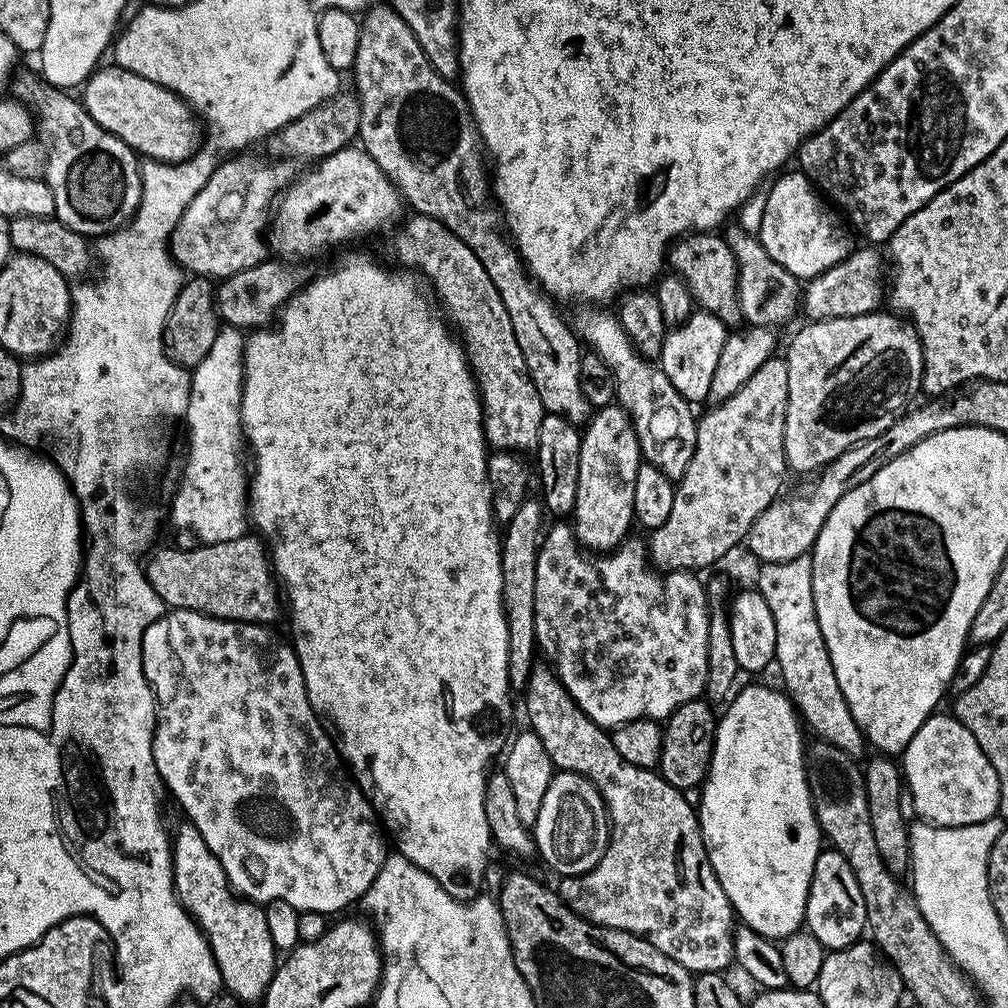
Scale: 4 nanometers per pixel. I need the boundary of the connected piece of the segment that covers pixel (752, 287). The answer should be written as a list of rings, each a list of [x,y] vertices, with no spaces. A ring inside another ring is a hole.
[[[733,226],[726,232],[726,239],[730,250],[736,259],[738,266],[738,286],[736,287],[736,297],[740,303],[740,314],[743,323],[748,326],[766,327],[773,330],[779,329],[779,324],[784,324],[791,318],[802,304],[802,284],[795,276],[791,276],[786,269],[778,266],[774,258],[766,254],[766,246],[762,246],[759,235],[744,231],[739,226]]]

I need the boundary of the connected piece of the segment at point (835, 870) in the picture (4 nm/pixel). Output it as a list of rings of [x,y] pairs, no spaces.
[[[835,850],[821,851],[820,857],[814,862],[814,874],[808,887],[808,901],[804,911],[807,931],[822,942],[826,950],[837,948],[849,948],[852,944],[861,939],[860,935],[865,935],[868,923],[866,922],[866,902],[862,902],[862,890],[858,886],[858,878],[854,878],[854,870],[850,870],[850,862],[842,858],[842,854]]]

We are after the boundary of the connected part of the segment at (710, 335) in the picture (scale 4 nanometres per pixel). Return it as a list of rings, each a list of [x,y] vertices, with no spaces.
[[[696,310],[685,323],[671,329],[667,338],[664,339],[658,363],[670,379],[670,384],[689,403],[698,404],[700,401],[703,403],[707,399],[710,383],[727,335],[727,325],[724,325],[716,315]]]

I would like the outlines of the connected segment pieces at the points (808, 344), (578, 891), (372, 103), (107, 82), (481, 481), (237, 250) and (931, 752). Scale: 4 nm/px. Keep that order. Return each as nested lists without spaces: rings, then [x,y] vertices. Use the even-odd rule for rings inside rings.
[[[877,310],[850,318],[814,320],[805,325],[797,330],[786,353],[788,405],[784,423],[784,457],[793,473],[815,473],[854,445],[878,438],[882,430],[890,430],[897,418],[909,411],[912,395],[916,391],[919,393],[924,383],[924,351],[920,335],[907,319],[891,311]]]
[[[533,663],[523,696],[524,712],[528,715],[527,727],[542,738],[542,746],[546,746],[546,754],[550,754],[553,769],[585,776],[600,791],[608,809],[610,835],[606,850],[589,872],[581,876],[565,876],[559,881],[558,891],[564,905],[592,924],[642,937],[662,950],[662,954],[674,958],[674,962],[681,964],[687,972],[723,973],[724,967],[734,960],[732,903],[726,898],[726,890],[722,890],[710,866],[704,839],[700,836],[698,812],[693,805],[692,808],[688,805],[684,797],[687,795],[666,783],[659,771],[626,762],[626,758],[614,750],[611,735],[576,705],[547,663]]]
[[[387,2],[375,4],[363,13],[360,20],[358,54],[350,69],[351,75],[356,75],[354,95],[360,101],[359,147],[370,154],[374,162],[378,162],[378,170],[390,178],[393,186],[400,191],[403,203],[407,207],[409,204],[413,213],[442,222],[442,226],[458,234],[458,238],[474,250],[478,262],[486,266],[486,274],[490,274],[494,286],[498,286],[498,294],[502,294],[502,302],[506,302],[506,314],[510,314],[514,338],[518,338],[522,358],[526,358],[526,370],[530,370],[530,378],[538,390],[538,398],[542,398],[545,413],[562,416],[570,424],[587,425],[594,409],[586,402],[580,385],[581,341],[569,321],[567,324],[556,313],[557,305],[553,297],[529,276],[502,223],[499,207],[494,206],[494,196],[490,191],[490,172],[484,169],[486,156],[482,151],[480,135],[476,132],[476,123],[472,121],[472,111],[464,101],[463,91],[430,66],[430,58],[422,54],[422,46],[418,46],[418,38],[414,38],[410,26],[398,18]]]
[[[105,66],[97,67],[96,71],[84,81],[82,85],[82,103],[85,110],[90,114],[90,118],[94,118],[94,122],[98,122],[98,126],[102,126],[102,130],[106,130],[110,134],[114,134],[118,138],[122,138],[122,142],[126,142],[126,146],[130,146],[132,151],[139,154],[141,157],[150,160],[161,160],[164,164],[177,164],[183,160],[188,160],[197,152],[202,143],[202,124],[198,119],[195,112],[193,112],[192,107],[183,100],[177,92],[171,92],[166,86],[162,86],[158,82],[150,82],[150,78],[142,78],[138,74],[134,74],[130,70],[125,68],[117,68],[115,66],[109,66],[109,68],[104,68]]]
[[[356,256],[353,260],[338,265],[333,272],[318,277],[317,280],[309,279],[301,287],[300,291],[295,296],[290,297],[288,303],[280,309],[274,326],[253,331],[245,339],[244,389],[242,390],[242,402],[240,403],[240,424],[244,427],[244,438],[247,447],[250,449],[248,514],[255,531],[262,537],[270,553],[270,563],[279,583],[282,585],[283,595],[286,597],[286,616],[292,619],[290,643],[293,650],[296,651],[298,662],[302,666],[302,678],[306,682],[306,694],[310,698],[310,706],[315,710],[321,721],[330,725],[330,732],[334,737],[336,751],[339,752],[340,759],[344,761],[354,783],[360,787],[366,799],[372,803],[372,809],[375,810],[383,831],[390,837],[391,843],[392,840],[396,843],[394,844],[395,851],[404,855],[416,867],[420,867],[426,874],[436,879],[438,886],[442,890],[446,890],[446,894],[450,898],[465,901],[473,900],[474,897],[481,895],[482,889],[485,887],[484,871],[490,867],[488,851],[493,851],[494,845],[490,834],[490,826],[486,826],[484,790],[490,775],[490,769],[493,767],[493,765],[491,766],[492,759],[496,755],[498,755],[497,757],[501,755],[506,744],[506,740],[500,737],[504,732],[504,724],[500,720],[508,720],[512,716],[512,700],[508,697],[510,695],[508,687],[508,635],[506,634],[506,620],[501,596],[501,533],[498,531],[498,521],[492,515],[492,491],[488,481],[490,445],[484,439],[484,407],[480,405],[480,389],[476,386],[476,377],[473,376],[472,368],[468,364],[468,358],[464,354],[464,345],[450,331],[445,317],[441,315],[437,305],[430,299],[421,277],[408,270],[396,271],[400,272],[391,272],[390,269],[383,268],[382,265],[375,264],[374,261],[367,260],[364,256]],[[483,712],[489,712],[496,720],[476,720]]]
[[[248,154],[225,159],[217,166],[206,186],[194,194],[172,232],[172,258],[185,273],[223,278],[264,263],[266,240],[262,229],[266,217],[277,197],[296,179],[298,169],[293,161],[283,158],[259,160],[256,156],[244,155]]]
[[[936,712],[929,716],[904,748],[900,758],[902,775],[914,798],[916,813],[923,821],[936,824],[940,828],[957,828],[991,820],[1000,809],[1001,784],[998,782],[998,774],[975,741],[974,734],[955,715],[942,713]]]

